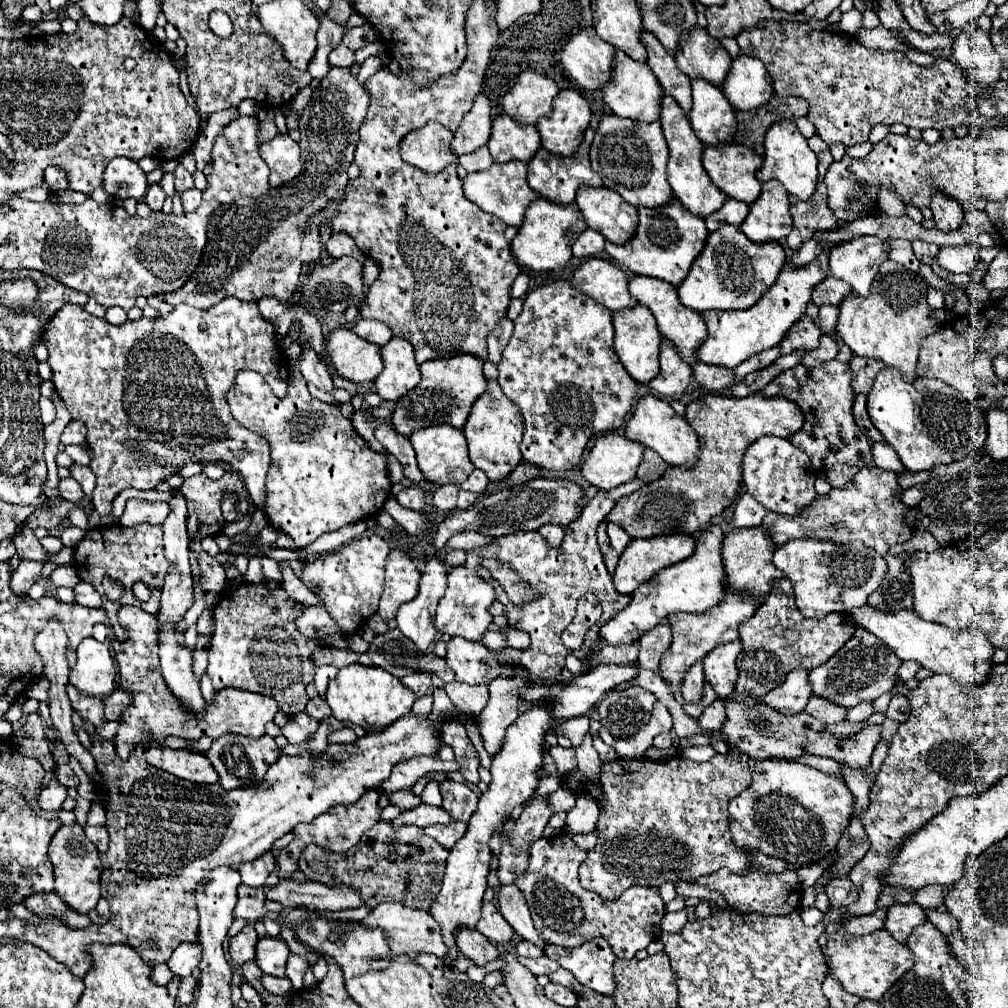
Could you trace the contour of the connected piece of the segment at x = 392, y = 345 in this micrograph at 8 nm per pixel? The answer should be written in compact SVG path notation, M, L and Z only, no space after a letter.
M394 336L382 346L384 370L376 378L376 392L384 400L400 400L420 384L420 370L414 362L412 344L406 338Z

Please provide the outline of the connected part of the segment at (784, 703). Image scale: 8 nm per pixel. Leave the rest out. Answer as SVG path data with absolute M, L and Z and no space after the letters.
M792 670L786 676L786 682L768 692L762 698L762 702L782 710L784 714L796 714L804 710L810 696L812 696L812 686L808 686L808 670Z

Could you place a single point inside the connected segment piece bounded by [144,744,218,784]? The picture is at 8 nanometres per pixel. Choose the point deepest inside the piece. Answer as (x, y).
(193, 766)

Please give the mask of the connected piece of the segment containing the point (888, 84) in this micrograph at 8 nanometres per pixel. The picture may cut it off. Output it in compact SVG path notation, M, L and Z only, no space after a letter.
M782 20L782 22L762 22L760 26L748 28L736 36L742 54L750 54L760 58L766 64L770 78L774 78L774 90L782 98L800 96L808 100L812 106L808 112L808 120L816 126L820 138L828 144L844 142L846 146L854 146L868 140L870 128L876 122L894 124L900 122L908 128L956 128L962 124L982 127L987 124L985 116L976 110L976 99L984 95L974 79L964 76L964 72L950 60L938 58L932 66L918 66L908 60L906 54L896 50L870 50L862 46L854 36L844 32L828 32L816 30L802 22Z

